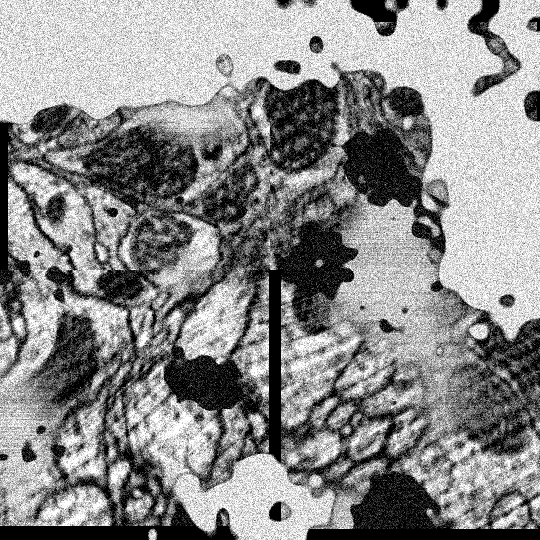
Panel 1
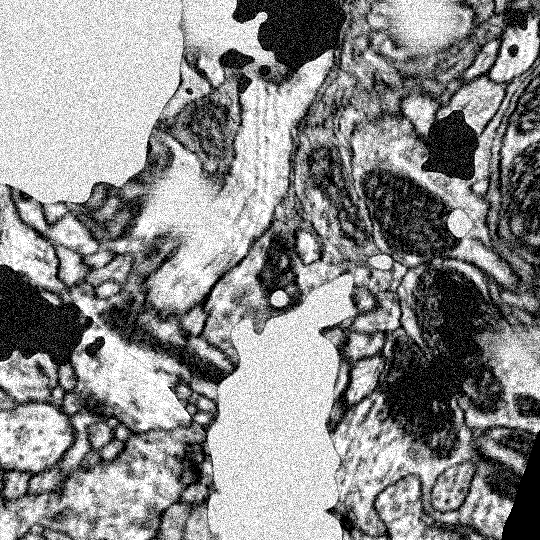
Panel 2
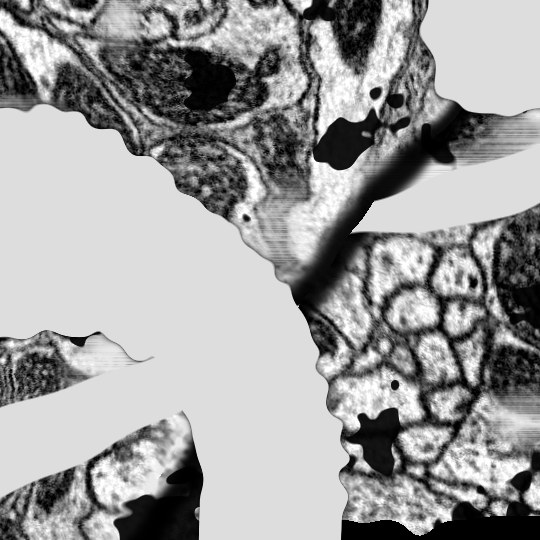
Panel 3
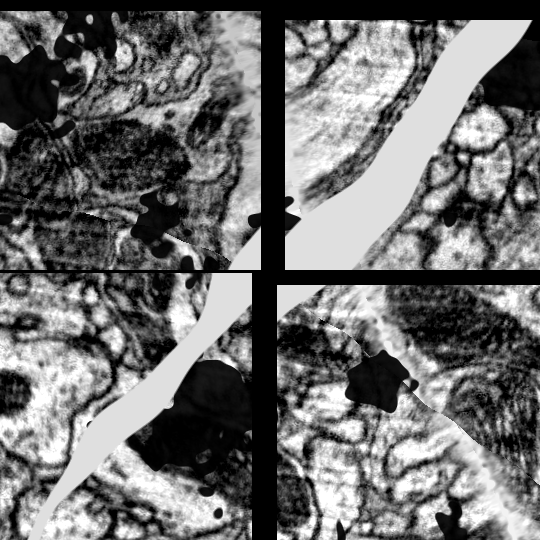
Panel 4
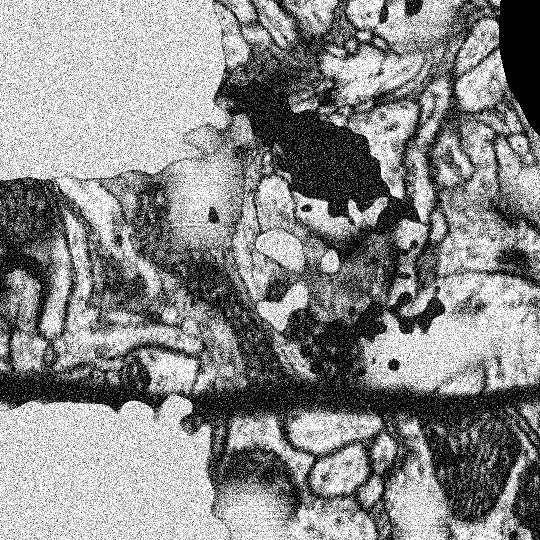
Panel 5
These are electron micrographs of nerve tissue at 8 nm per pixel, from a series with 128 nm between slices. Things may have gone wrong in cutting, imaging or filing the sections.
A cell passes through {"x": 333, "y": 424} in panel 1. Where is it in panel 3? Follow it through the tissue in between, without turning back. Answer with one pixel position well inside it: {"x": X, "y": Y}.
{"x": 424, "y": 308}

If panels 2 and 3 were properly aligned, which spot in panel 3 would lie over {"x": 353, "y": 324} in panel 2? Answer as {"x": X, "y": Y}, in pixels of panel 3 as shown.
{"x": 422, "y": 294}

